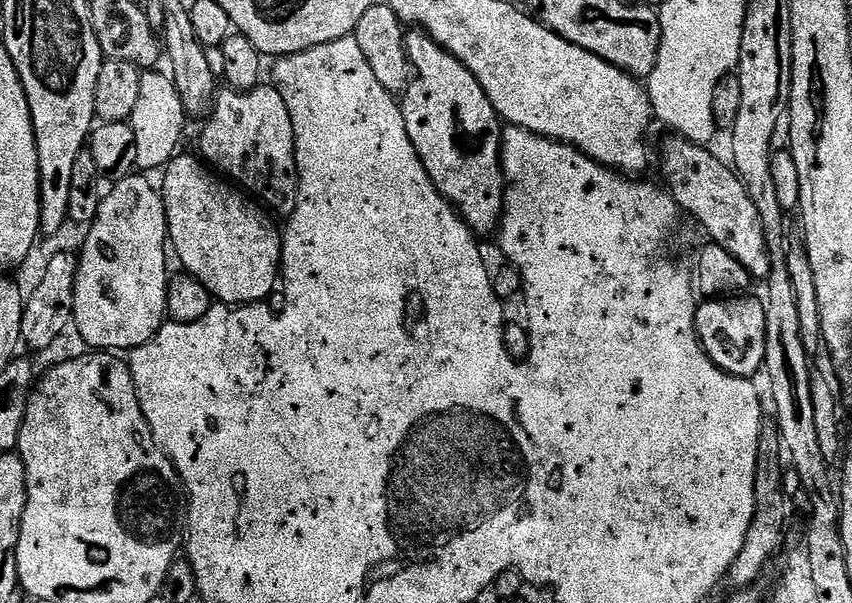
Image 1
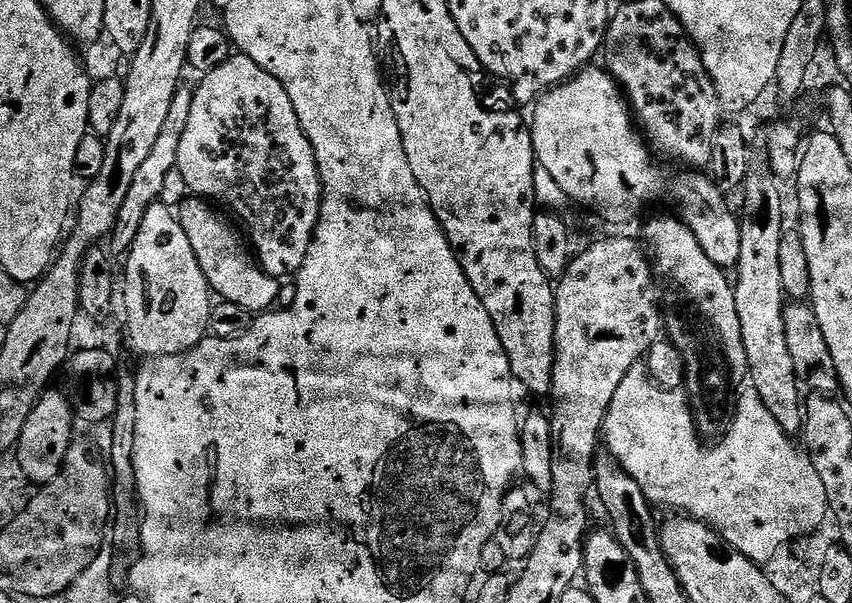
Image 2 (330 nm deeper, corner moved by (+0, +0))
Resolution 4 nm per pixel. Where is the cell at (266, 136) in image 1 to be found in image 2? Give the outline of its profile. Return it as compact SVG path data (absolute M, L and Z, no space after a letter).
M230 55L212 72L203 73L201 80L204 81L195 85L192 94L190 122L186 122L182 142L178 142L175 171L178 176L180 172L191 195L209 202L224 200L223 207L233 208L237 221L244 220L248 227L247 239L266 274L277 278L291 277L304 265L312 244L320 217L322 191L316 155L298 122L298 114L294 114L294 106L282 82L266 74L258 62L246 55Z

